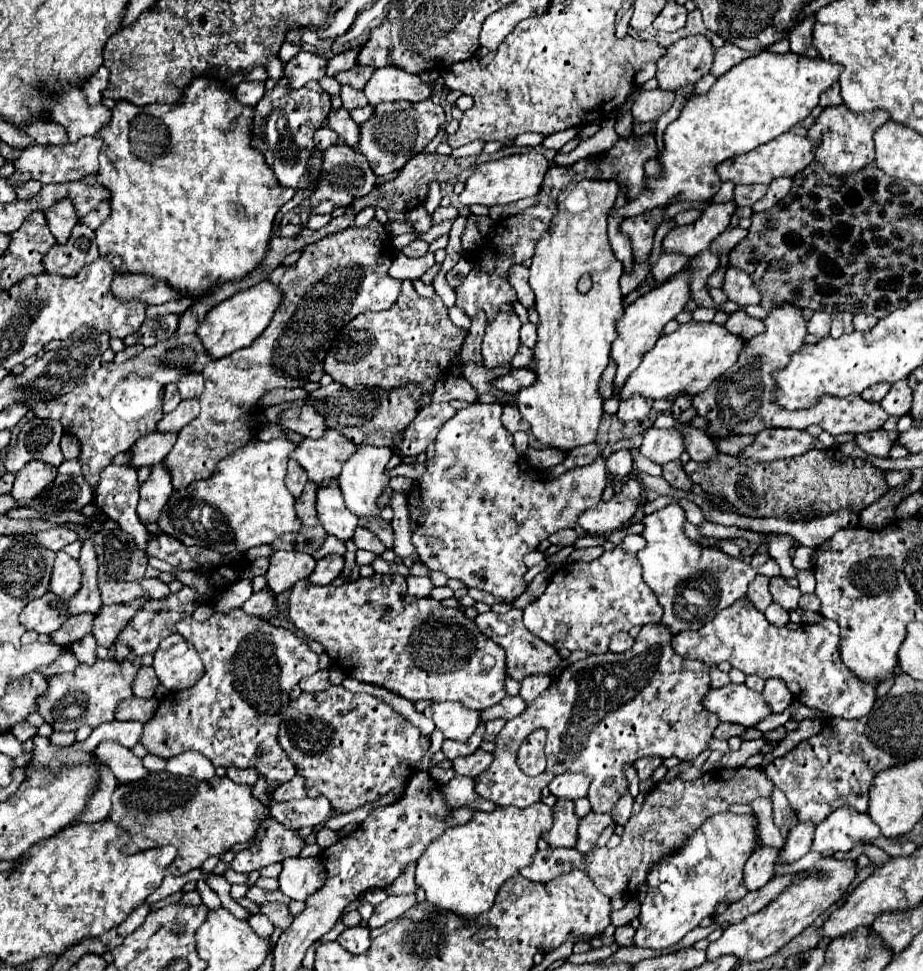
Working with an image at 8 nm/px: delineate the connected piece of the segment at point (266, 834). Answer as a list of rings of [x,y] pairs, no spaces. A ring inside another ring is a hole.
[[[267,813],[267,819],[259,825],[255,843],[235,855],[235,859],[231,861],[231,869],[239,873],[259,871],[265,865],[281,863],[287,857],[297,857],[303,847],[303,837],[297,831],[283,827]]]

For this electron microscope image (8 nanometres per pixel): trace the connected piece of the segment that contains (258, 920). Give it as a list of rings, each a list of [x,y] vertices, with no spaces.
[[[251,914],[248,919],[248,923],[252,929],[262,938],[271,936],[274,931],[274,926],[265,917],[265,915]]]

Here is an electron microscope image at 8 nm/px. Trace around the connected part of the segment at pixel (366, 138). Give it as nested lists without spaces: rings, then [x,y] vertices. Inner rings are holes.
[[[431,99],[419,101],[415,105],[407,101],[391,101],[375,105],[375,113],[371,119],[359,125],[359,147],[373,169],[375,175],[389,175],[393,171],[401,171],[407,159],[425,151],[427,143],[437,135],[437,129],[445,123],[445,113],[441,105],[435,105]]]

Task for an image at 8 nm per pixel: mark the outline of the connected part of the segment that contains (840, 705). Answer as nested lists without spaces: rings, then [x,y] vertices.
[[[743,597],[739,603],[733,603],[711,623],[701,627],[699,631],[681,631],[679,635],[673,637],[673,649],[677,655],[685,659],[697,659],[707,665],[719,665],[721,661],[731,663],[735,669],[743,671],[745,675],[759,675],[761,679],[781,679],[785,681],[787,689],[791,691],[793,699],[801,701],[809,709],[821,711],[825,717],[843,717],[843,719],[853,719],[853,717],[865,717],[875,699],[877,699],[877,683],[863,683],[861,679],[855,679],[851,671],[843,665],[839,659],[839,625],[831,619],[821,619],[815,625],[799,625],[797,629],[789,627],[775,627],[771,625],[761,611],[753,607],[753,603]]]

